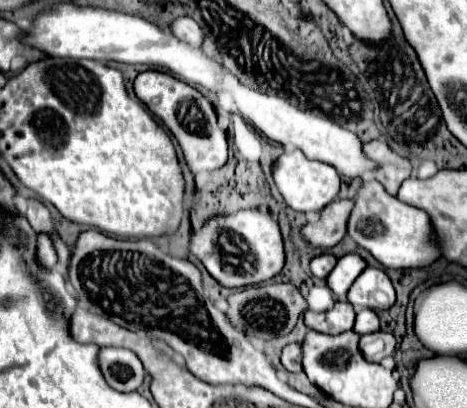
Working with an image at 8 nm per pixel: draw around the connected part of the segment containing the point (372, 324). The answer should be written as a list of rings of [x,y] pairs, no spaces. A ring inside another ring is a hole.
[[[371,309],[359,311],[357,313],[357,319],[355,319],[353,331],[359,333],[359,335],[371,333],[371,331],[379,331],[379,317],[375,315],[375,311],[371,311]]]

